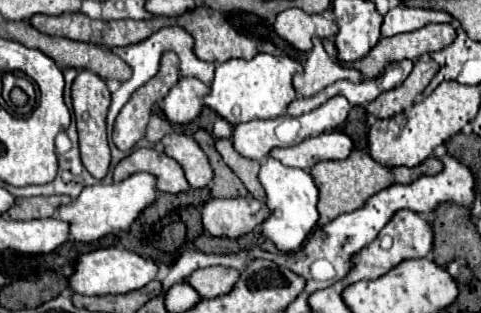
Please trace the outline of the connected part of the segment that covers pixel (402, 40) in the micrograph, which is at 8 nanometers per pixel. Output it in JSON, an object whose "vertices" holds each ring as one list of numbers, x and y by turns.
{"vertices":[[427,24,415,32,397,34,391,38,381,38,371,52,347,66,359,70,363,78,377,78,387,62,401,62,405,58,415,60,423,54,437,52,455,40,455,30,451,24]]}

